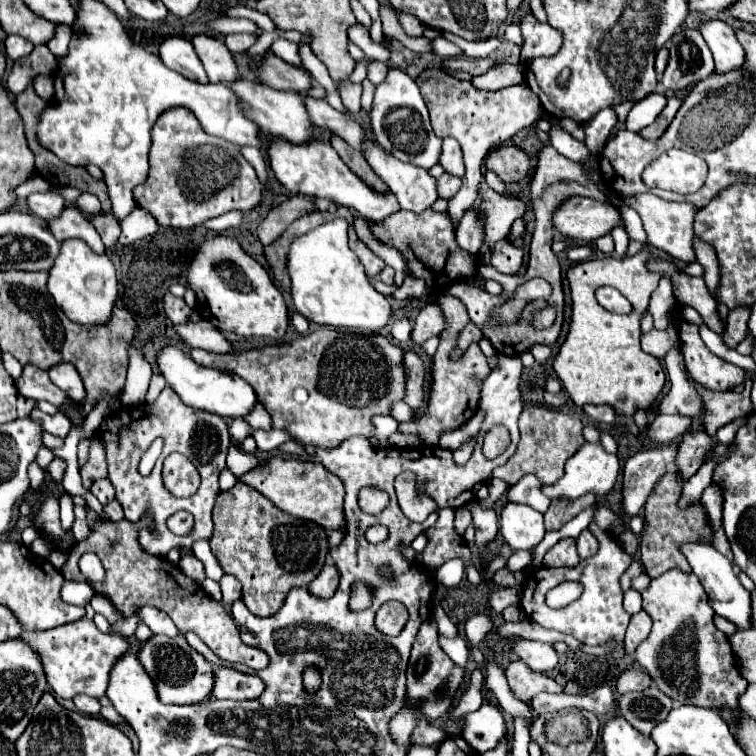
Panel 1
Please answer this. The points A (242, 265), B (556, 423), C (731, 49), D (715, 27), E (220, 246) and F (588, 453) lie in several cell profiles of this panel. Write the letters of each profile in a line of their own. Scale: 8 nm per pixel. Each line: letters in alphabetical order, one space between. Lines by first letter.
A E
B
C D
F

